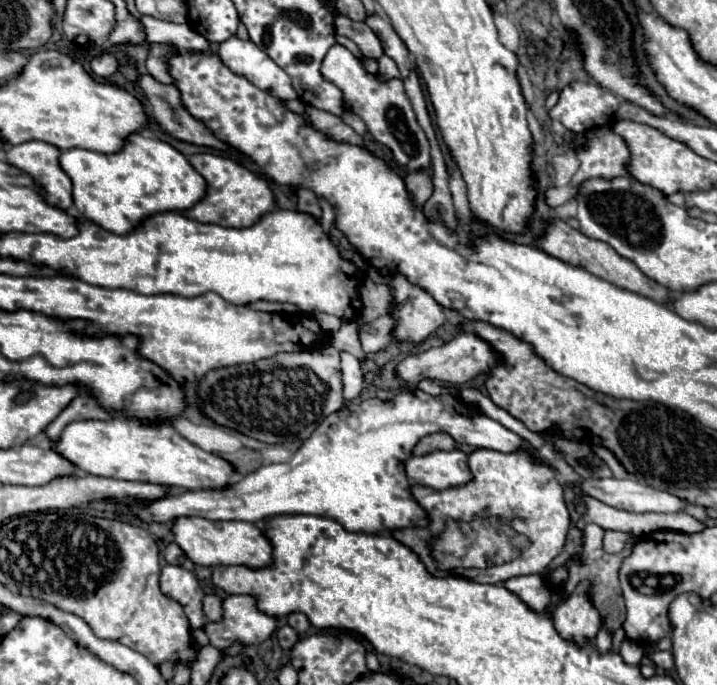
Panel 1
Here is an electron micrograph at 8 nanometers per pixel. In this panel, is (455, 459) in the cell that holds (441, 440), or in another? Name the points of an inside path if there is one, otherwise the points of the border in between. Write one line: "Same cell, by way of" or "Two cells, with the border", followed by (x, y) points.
Two cells, with the border (412, 456), (426, 455), (427, 453), (438, 450), (450, 451), (451, 449), (454, 449), (458, 446)

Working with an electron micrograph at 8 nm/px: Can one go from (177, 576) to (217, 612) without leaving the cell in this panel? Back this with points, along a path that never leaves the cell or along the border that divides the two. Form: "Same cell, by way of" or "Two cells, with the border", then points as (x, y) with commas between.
Two cells, with the border (207, 593), (203, 601), (203, 611), (205, 612), (205, 615), (209, 618), (210, 622)

